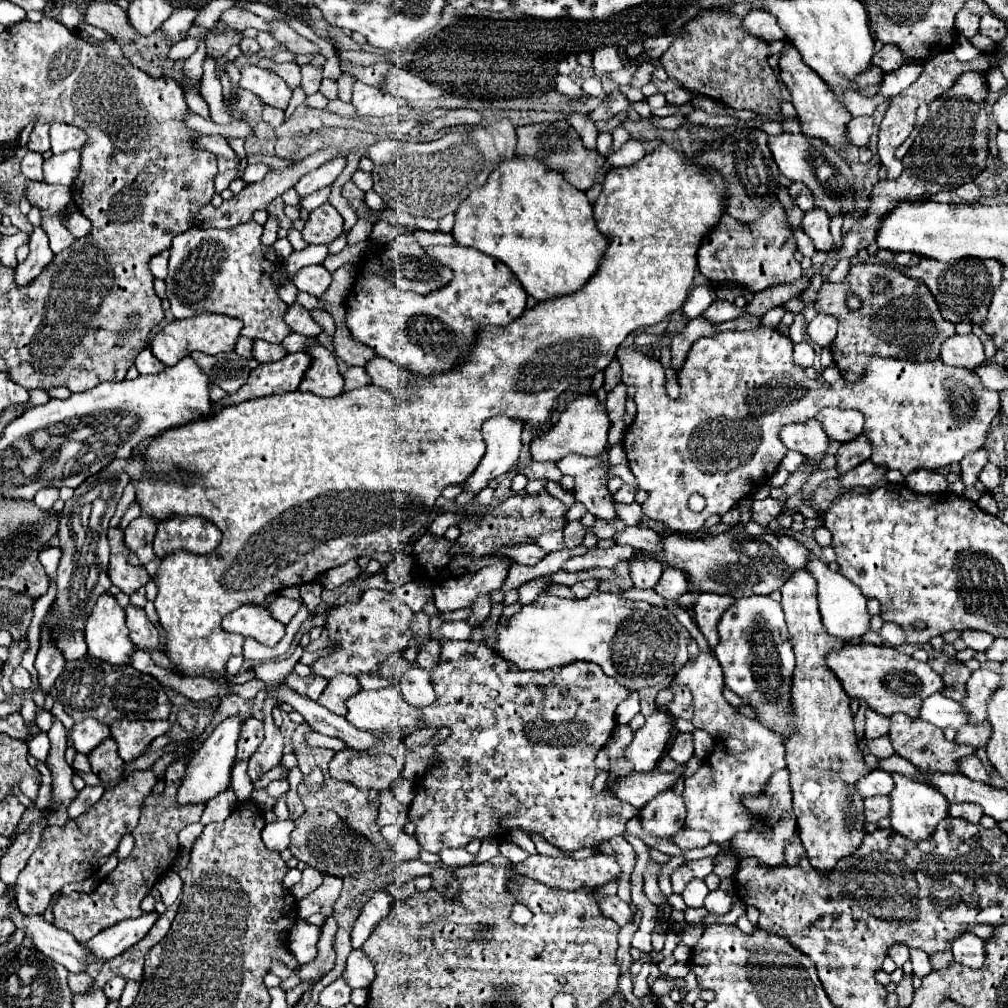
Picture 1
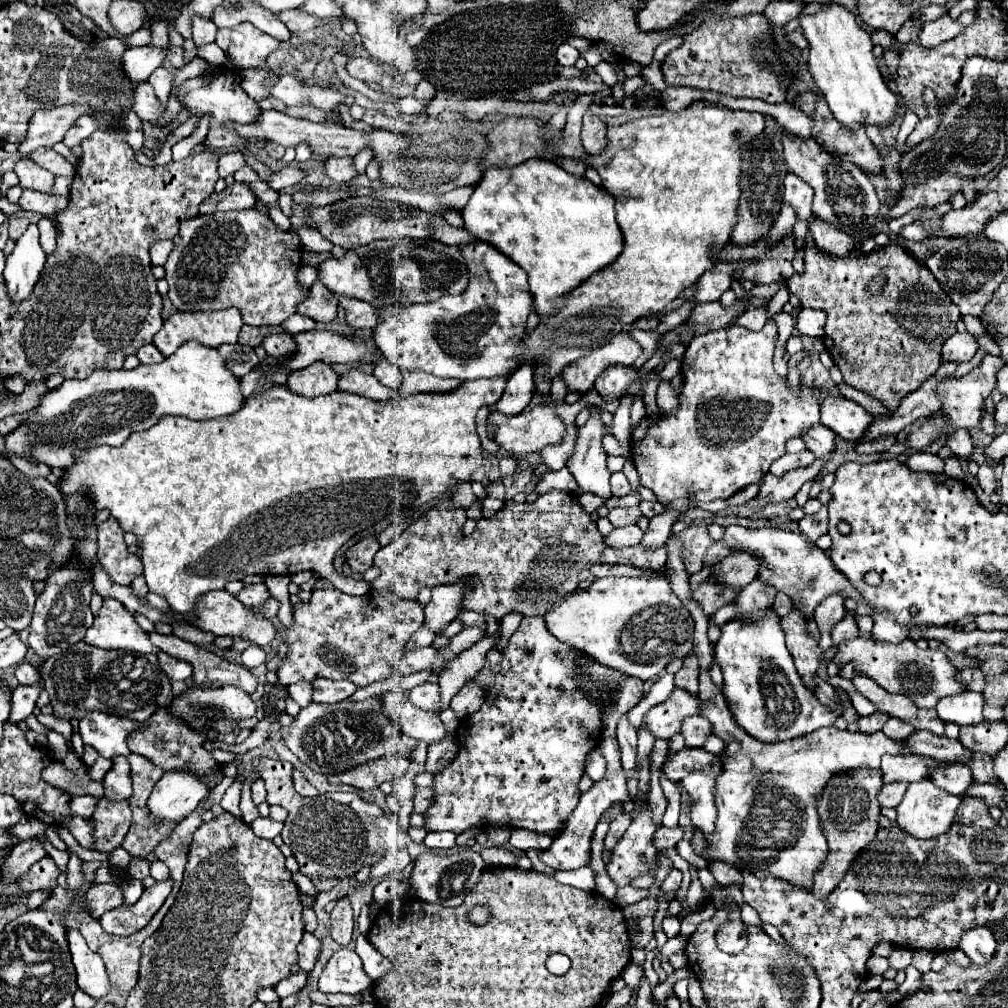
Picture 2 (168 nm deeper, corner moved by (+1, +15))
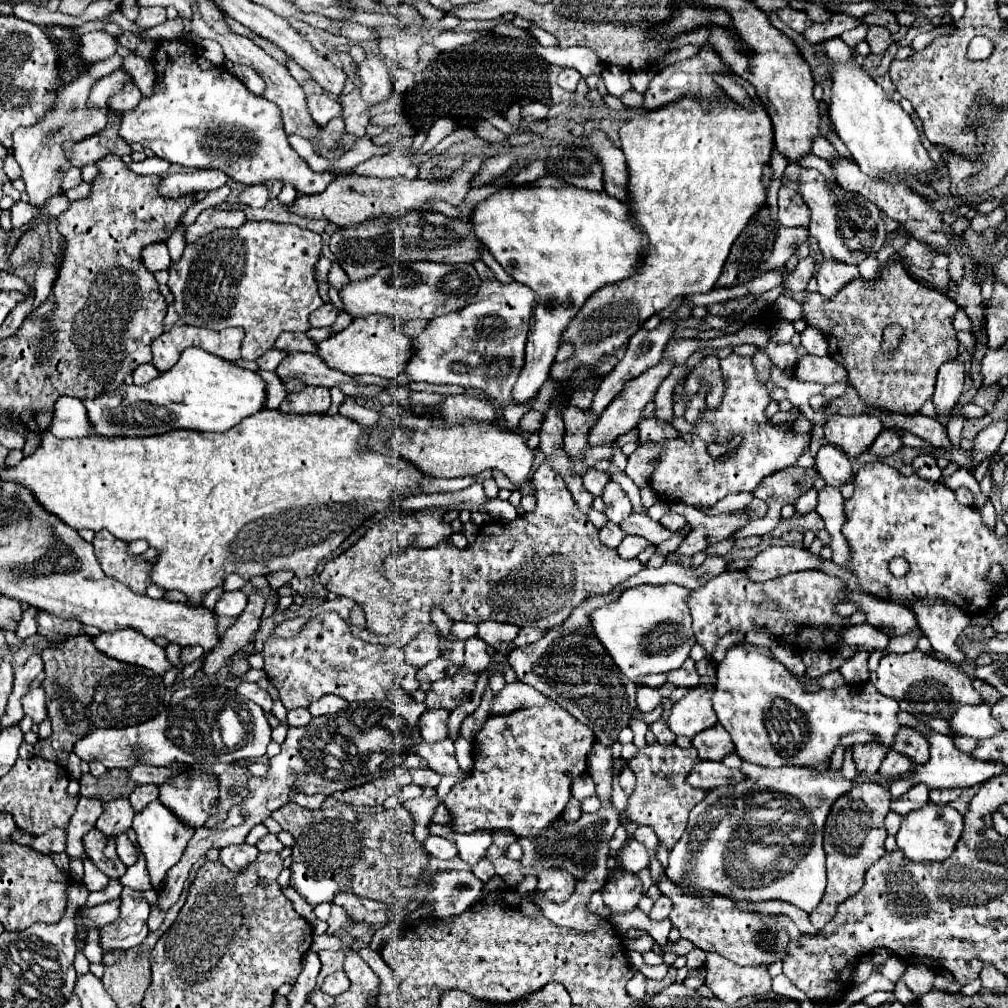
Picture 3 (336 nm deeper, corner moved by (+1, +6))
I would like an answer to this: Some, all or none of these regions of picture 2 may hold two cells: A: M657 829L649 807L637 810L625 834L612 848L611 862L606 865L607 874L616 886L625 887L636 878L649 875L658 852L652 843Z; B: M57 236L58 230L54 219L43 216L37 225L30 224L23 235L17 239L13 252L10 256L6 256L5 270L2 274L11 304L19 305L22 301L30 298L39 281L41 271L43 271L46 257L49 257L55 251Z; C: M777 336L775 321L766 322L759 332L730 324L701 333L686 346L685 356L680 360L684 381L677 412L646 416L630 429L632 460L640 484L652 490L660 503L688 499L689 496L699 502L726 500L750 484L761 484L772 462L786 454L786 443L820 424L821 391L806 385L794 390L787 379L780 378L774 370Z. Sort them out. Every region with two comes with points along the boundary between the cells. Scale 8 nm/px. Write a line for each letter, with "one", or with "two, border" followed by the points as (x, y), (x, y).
A: one
B: two, border (37, 225), (40, 247), (46, 256)
C: one

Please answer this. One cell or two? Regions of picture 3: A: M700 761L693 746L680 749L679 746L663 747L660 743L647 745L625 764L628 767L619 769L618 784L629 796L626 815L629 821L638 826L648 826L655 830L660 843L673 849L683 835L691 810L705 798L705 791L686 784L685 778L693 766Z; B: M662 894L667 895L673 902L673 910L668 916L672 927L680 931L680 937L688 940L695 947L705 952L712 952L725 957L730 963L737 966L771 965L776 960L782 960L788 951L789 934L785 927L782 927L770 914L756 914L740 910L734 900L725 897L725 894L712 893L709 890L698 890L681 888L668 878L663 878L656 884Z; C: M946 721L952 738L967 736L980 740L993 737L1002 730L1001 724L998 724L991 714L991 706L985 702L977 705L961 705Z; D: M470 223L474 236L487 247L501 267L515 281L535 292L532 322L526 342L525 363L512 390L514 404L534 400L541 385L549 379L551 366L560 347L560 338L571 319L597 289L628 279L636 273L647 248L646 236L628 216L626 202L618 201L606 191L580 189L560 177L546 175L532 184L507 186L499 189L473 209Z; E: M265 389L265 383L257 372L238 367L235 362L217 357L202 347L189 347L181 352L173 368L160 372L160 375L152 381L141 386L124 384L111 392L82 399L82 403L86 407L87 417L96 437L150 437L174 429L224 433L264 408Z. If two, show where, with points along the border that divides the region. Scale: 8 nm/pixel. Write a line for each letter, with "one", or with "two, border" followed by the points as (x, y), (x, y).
A: two, border (628, 767), (635, 778), (634, 788), (629, 796)
B: one
C: one
D: one
E: one

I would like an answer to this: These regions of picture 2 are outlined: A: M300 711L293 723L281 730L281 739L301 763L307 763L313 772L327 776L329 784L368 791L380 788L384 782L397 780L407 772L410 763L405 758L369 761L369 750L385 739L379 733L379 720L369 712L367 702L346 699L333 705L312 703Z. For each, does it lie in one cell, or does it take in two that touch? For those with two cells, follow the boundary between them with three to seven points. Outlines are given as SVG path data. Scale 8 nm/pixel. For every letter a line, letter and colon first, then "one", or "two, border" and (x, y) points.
A: two, border (369, 762), (367, 761), (339, 773), (332, 773), (328, 777)

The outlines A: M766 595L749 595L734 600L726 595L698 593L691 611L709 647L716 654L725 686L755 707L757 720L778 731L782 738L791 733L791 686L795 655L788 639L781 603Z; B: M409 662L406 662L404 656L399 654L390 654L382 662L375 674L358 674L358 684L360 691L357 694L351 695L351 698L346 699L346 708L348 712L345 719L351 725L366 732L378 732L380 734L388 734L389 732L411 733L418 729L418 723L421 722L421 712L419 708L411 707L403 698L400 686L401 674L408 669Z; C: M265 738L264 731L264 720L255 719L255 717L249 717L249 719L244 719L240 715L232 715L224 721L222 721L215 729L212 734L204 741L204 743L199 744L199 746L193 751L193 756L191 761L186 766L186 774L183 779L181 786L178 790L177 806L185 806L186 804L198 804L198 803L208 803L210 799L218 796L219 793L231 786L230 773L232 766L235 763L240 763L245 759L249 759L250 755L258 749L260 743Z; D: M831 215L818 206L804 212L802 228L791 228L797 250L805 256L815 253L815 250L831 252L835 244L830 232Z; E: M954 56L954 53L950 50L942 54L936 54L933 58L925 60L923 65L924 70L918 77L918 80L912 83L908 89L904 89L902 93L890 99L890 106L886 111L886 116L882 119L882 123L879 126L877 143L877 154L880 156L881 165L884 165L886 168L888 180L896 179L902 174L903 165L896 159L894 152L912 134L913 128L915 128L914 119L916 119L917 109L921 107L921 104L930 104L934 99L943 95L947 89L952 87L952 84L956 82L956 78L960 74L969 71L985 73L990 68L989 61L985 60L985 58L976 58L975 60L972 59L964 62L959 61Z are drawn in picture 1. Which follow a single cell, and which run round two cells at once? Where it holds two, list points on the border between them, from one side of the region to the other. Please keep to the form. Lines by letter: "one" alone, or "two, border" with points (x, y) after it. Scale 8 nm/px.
A: two, border (735, 600), (718, 620), (716, 626), (718, 641), (713, 649)
B: two, border (396, 685), (393, 684), (377, 689), (360, 688)
C: two, border (246, 719), (238, 735), (234, 756), (235, 762)
D: two, border (802, 227), (802, 230), (813, 243), (815, 249)
E: one

